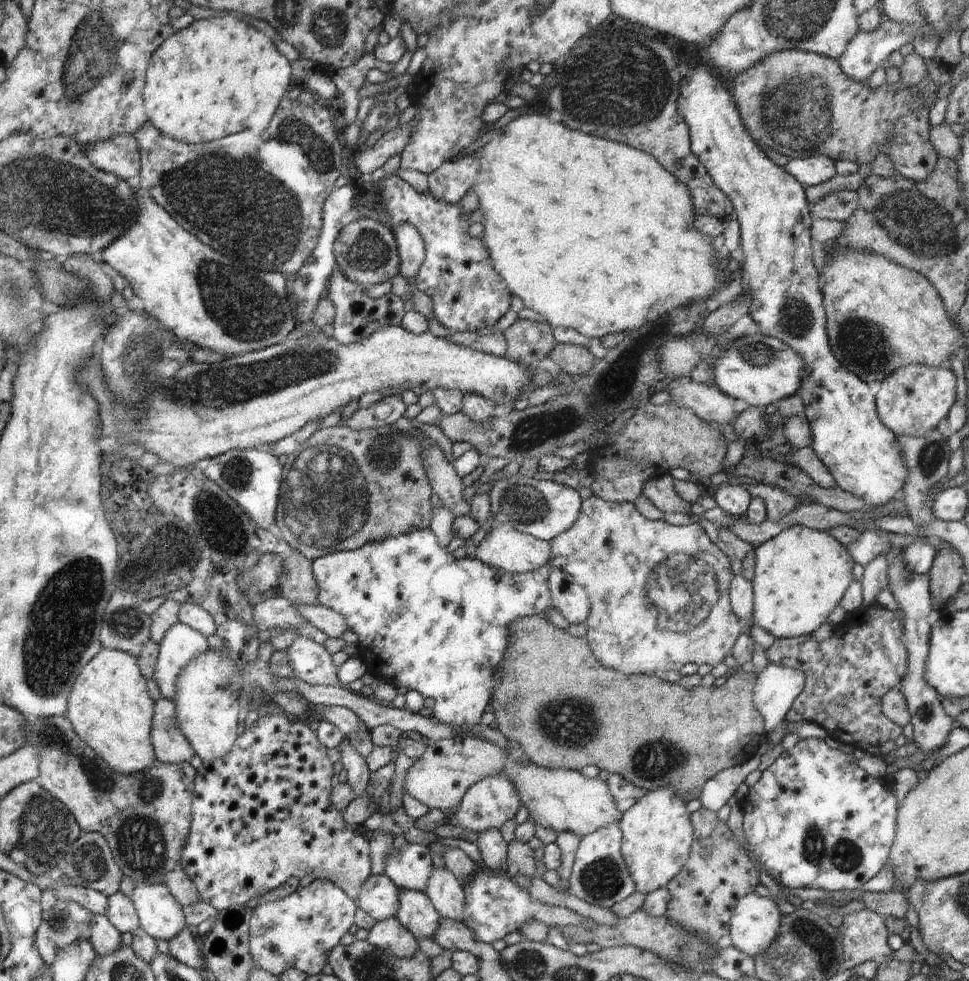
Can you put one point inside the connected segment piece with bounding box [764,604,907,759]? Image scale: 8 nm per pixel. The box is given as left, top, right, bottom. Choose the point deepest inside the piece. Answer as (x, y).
(847, 675)

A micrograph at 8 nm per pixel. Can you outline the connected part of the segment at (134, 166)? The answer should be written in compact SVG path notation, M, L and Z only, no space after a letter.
M116 134L86 148L84 156L106 173L127 181L140 173L138 142L128 134Z

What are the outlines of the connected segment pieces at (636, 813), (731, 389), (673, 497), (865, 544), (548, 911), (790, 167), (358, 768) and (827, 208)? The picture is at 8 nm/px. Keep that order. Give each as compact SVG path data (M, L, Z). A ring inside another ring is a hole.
M658 788L647 791L646 796L622 814L622 856L637 892L648 895L666 887L686 865L694 843L694 826L687 807L688 804L674 790Z
M757 331L738 336L738 340L734 340L712 366L712 380L723 394L765 409L771 409L778 400L796 394L802 374L802 358L790 346Z
M662 474L656 476L652 480L648 480L644 484L644 496L652 501L656 508L660 509L661 514L665 513L682 513L692 512L698 510L697 505L688 504L686 500L682 499L677 493L675 486L675 479L672 474Z
M877 529L861 531L860 538L850 546L846 546L846 552L850 554L852 560L866 567L866 564L872 562L876 556L887 555L890 552L892 545L888 542L886 533Z
M506 870L474 873L473 877L463 885L465 900L461 922L474 932L476 940L492 945L503 940L508 934L520 932L522 926L530 920L546 924L548 928L562 926L581 926L586 922L584 917L568 908L549 906L536 898L532 898L529 890L517 885Z
M826 156L794 158L782 168L794 176L804 189L828 182L837 175L834 160Z
M346 736L342 738L342 742L340 742L342 758L340 761L344 765L346 776L348 776L348 786L352 788L354 799L356 799L365 793L370 780L370 772L365 758L356 752L356 748L350 742L352 740L348 740Z
M842 190L824 196L822 200L809 204L811 217L814 220L828 219L846 221L858 208L859 197L856 191Z

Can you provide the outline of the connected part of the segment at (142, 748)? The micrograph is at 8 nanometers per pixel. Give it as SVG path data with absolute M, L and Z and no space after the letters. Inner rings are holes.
M100 648L100 652L82 668L78 679L68 694L68 710L64 716L70 720L76 735L98 754L99 759L111 766L114 772L122 774L142 773L154 764L154 750L150 728L152 728L152 704L154 701L148 694L146 680L138 668L136 657L112 648Z

